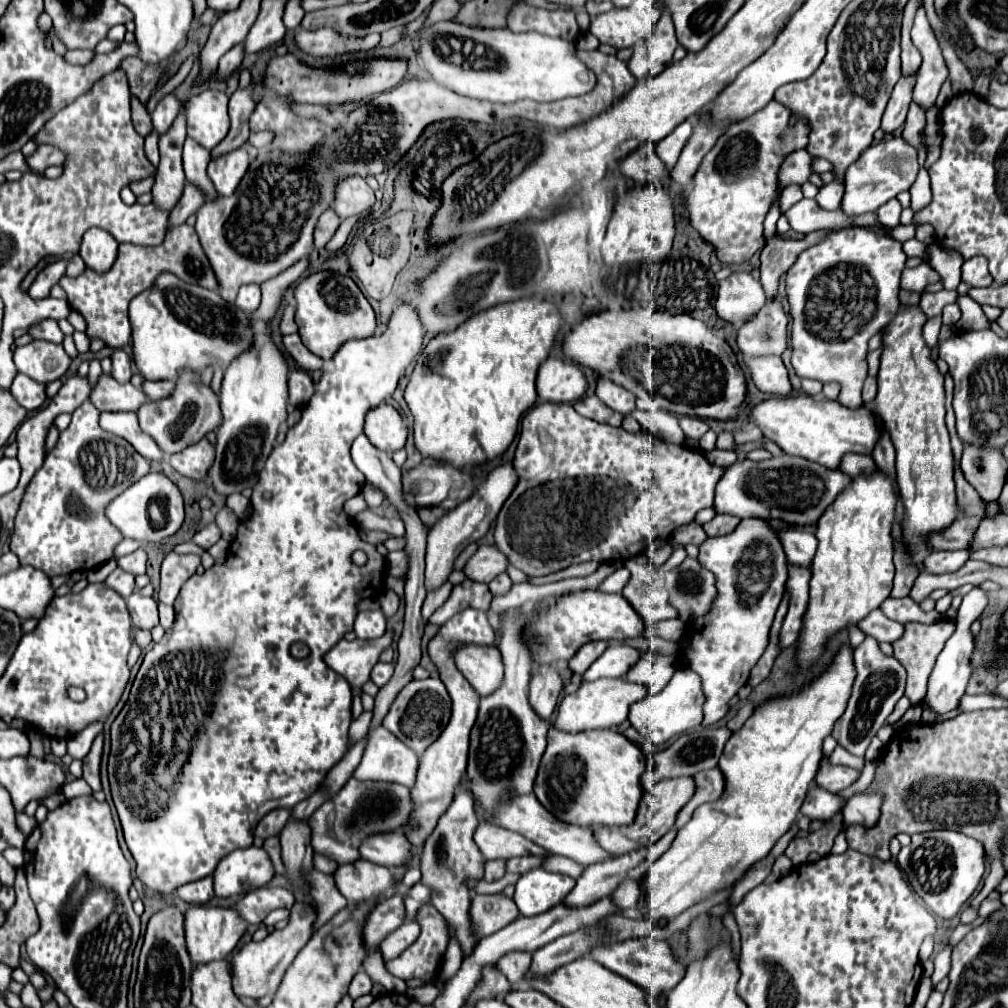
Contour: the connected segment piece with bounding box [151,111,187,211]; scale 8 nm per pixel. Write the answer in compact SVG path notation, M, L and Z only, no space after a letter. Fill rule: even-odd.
M183 111L179 113L177 121L173 123L171 131L159 137L159 151L161 163L155 173L155 185L151 189L153 205L163 211L171 211L179 201L183 187L185 187L185 173L181 165L181 149L185 141L185 123Z

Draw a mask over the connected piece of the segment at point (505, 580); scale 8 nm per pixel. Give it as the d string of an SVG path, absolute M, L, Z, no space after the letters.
M501 573L501 575L497 575L497 577L489 583L489 591L491 591L493 595L505 595L505 593L511 589L511 585L513 585L513 581L509 579L509 575L507 575L507 573Z

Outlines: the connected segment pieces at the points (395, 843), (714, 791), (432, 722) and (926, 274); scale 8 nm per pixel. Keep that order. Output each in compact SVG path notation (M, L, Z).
M401 831L371 835L363 839L359 845L361 859L385 865L385 867L401 867L411 863L411 845L407 843L405 835Z
M717 767L711 769L711 771L701 771L693 779L695 779L695 793L693 793L691 801L677 813L677 823L675 823L677 829L681 829L691 819L691 813L699 805L719 799L721 791L725 787L725 779L723 779L723 775L721 775L721 771Z
M429 677L429 679L423 679L423 681L413 679L411 683L407 683L399 691L395 701L391 703L381 725L385 729L389 729L399 741L403 741L417 755L421 755L441 735L441 731L449 723L449 717L451 717L451 697L449 697L449 693L447 693L441 679Z
M921 263L915 269L905 269L901 275L901 288L909 291L922 293L928 284L941 282L941 277L927 263Z

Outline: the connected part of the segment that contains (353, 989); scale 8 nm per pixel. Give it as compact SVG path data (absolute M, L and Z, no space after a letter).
M361 969L361 971L353 977L353 981L351 981L351 985L349 985L349 997L351 997L351 999L357 999L357 997L361 997L361 995L367 995L367 993L371 991L371 985L373 985L373 981L371 981L369 975Z

